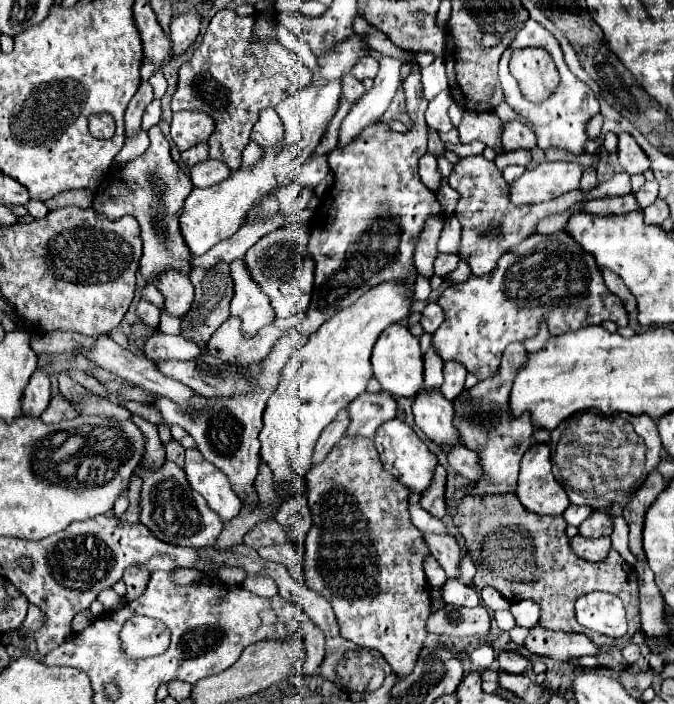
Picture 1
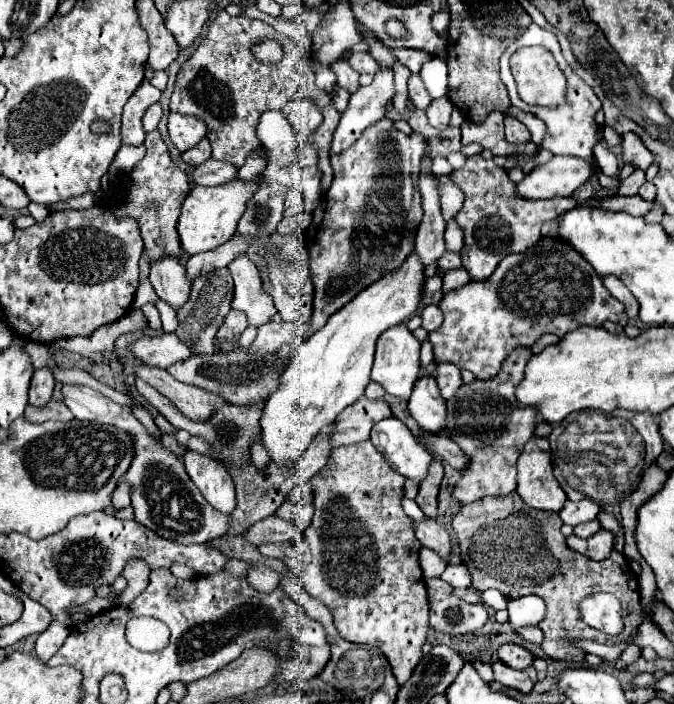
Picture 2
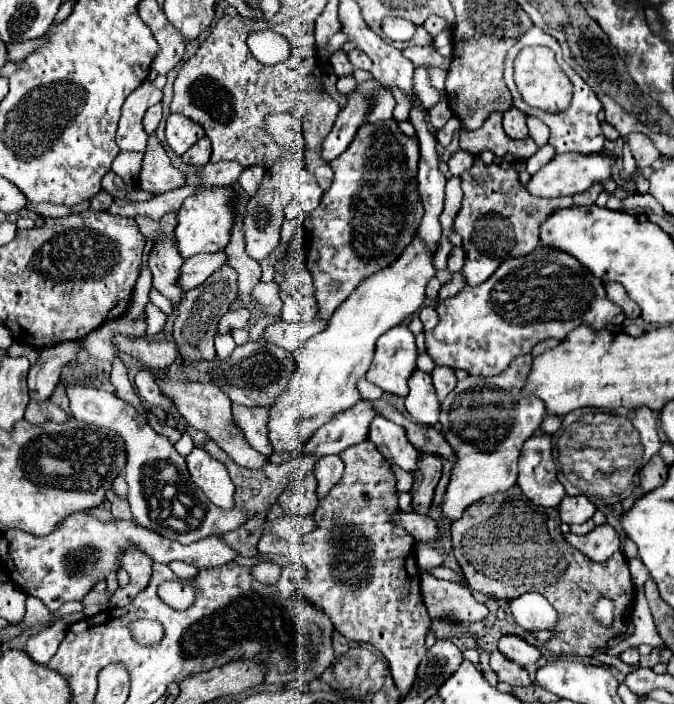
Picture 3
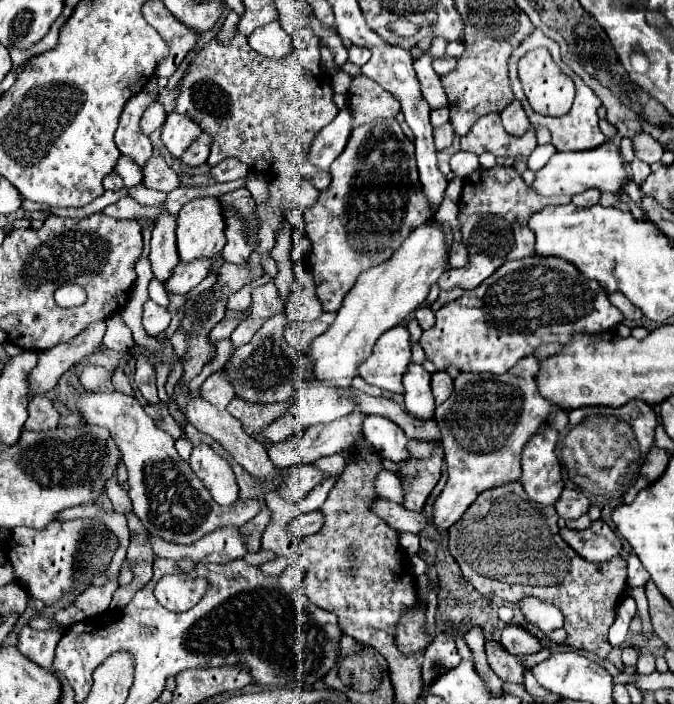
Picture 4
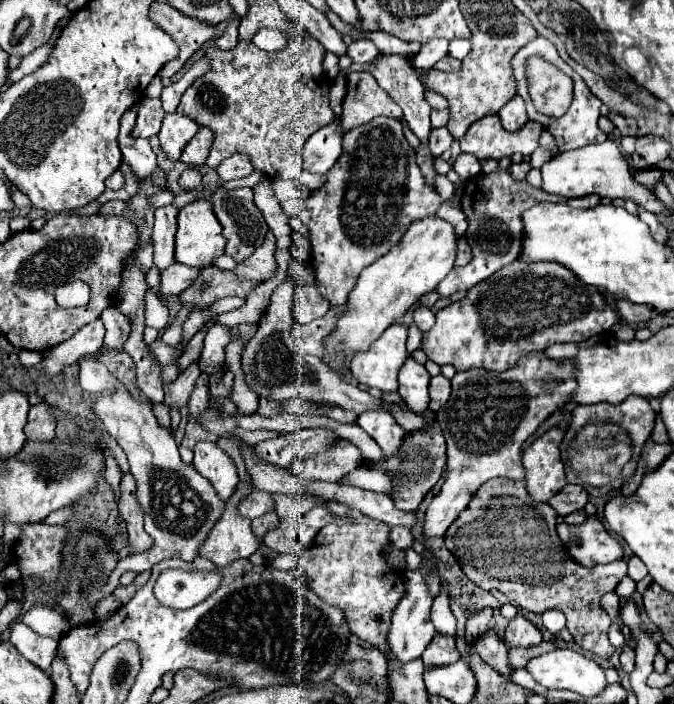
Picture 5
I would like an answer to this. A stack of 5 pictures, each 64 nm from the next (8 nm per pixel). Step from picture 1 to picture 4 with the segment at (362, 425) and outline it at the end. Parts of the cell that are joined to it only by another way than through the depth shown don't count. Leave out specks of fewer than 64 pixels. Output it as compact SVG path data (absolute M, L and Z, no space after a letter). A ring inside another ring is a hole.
M354 410L350 412L348 416L342 416L340 420L334 420L334 422L328 422L328 424L318 424L318 426L312 426L308 428L302 436L294 438L294 440L286 440L282 444L270 444L266 450L268 450L268 456L270 460L274 462L276 468L288 468L288 466L294 466L294 464L300 464L300 462L316 462L318 458L324 458L324 456L332 456L332 454L340 454L344 450L348 450L352 444L356 444L356 440L360 440L364 434L362 434L362 422L364 422L364 412L360 410Z

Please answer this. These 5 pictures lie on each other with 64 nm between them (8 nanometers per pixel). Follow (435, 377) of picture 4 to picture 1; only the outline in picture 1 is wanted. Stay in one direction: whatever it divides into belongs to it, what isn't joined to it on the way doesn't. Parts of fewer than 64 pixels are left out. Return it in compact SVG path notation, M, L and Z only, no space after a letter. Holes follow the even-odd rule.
M446 362L444 364L444 384L442 384L442 396L446 400L454 400L464 390L468 370L464 370L464 364L460 362Z

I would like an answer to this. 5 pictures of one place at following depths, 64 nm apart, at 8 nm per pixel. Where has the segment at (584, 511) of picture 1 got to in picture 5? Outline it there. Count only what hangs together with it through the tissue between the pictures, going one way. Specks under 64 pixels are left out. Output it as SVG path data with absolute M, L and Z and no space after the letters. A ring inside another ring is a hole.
M566 484L554 498L550 498L550 506L560 514L560 516L568 516L576 510L582 510L588 502L588 494L582 486L574 486L574 484Z

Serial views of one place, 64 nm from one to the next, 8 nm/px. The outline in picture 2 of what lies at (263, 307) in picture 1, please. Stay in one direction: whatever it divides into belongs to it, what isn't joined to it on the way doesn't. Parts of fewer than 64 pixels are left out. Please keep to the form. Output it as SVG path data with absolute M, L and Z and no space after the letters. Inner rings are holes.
M244 254L238 256L232 264L228 264L228 270L234 280L232 308L246 314L248 326L258 328L270 322L276 314L276 308L272 304L272 298L262 292L262 280L256 264Z

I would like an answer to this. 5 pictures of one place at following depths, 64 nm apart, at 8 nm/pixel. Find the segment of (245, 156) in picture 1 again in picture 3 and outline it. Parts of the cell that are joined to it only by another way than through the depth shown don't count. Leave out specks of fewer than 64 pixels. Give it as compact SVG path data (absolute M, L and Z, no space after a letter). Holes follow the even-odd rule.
M258 164L244 168L242 174L240 174L240 178L238 178L240 188L242 188L246 194L254 196L256 190L258 190L258 186L260 186L260 182L262 182L262 178L264 178L264 172L266 172L264 166L258 166Z

